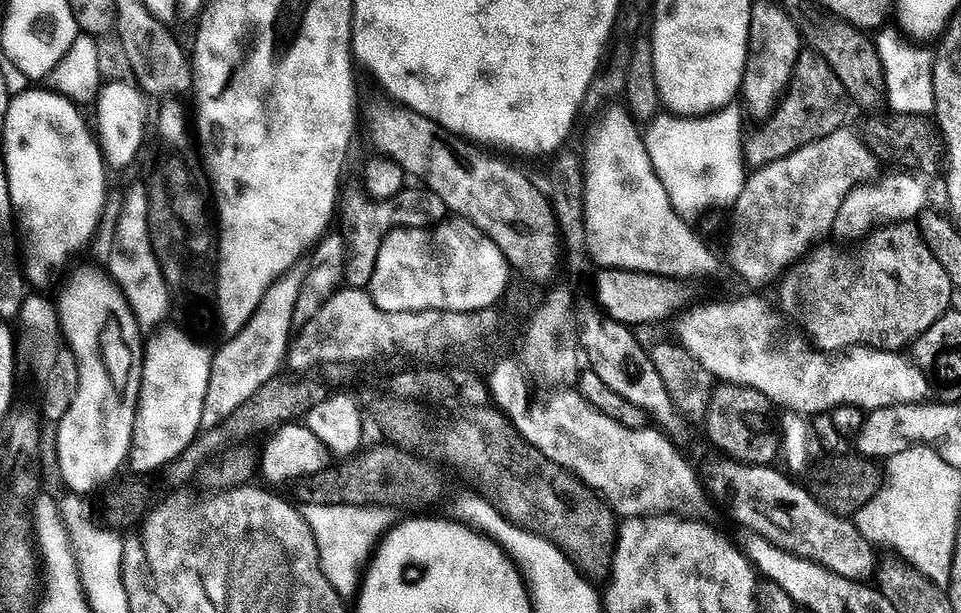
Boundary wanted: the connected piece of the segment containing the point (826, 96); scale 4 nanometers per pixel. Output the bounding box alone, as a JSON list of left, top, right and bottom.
[745,51,846,167]

